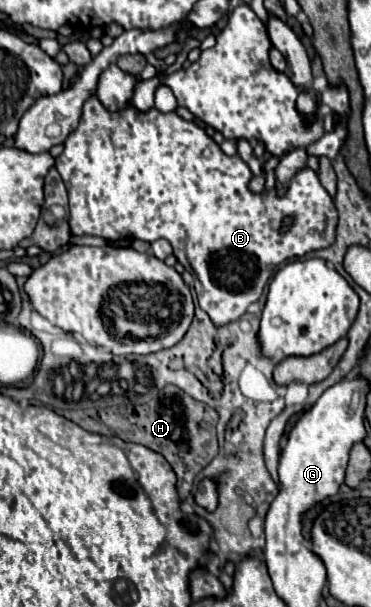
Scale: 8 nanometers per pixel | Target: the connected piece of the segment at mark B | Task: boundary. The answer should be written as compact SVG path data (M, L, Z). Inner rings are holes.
M92 94L84 102L78 128L66 138L64 152L56 158L56 170L68 188L70 232L74 236L100 236L108 240L138 238L146 242L166 238L174 246L178 262L200 280L202 294L198 296L198 304L214 326L226 326L238 320L262 296L274 268L308 252L324 250L336 238L338 210L334 210L332 196L310 168L294 176L284 198L278 198L276 190L252 194L248 190L248 180L252 178L248 164L238 156L226 156L200 126L182 120L176 112L164 114L156 108L140 112L134 106L110 112ZM284 216L294 216L294 222L282 236L278 228Z

